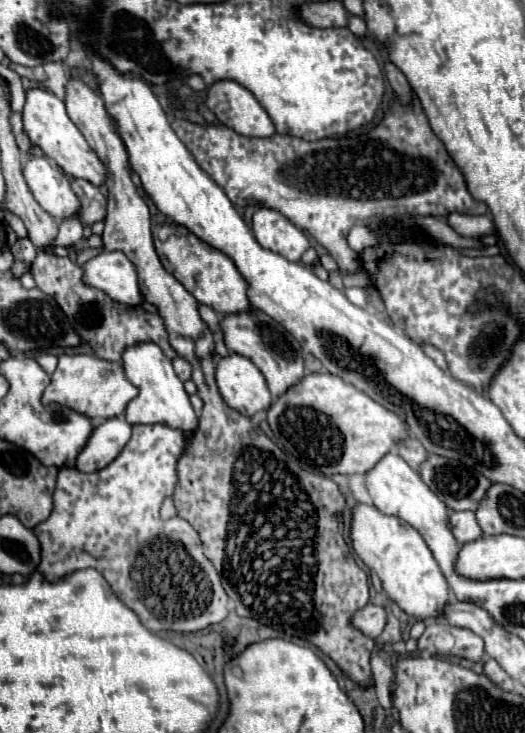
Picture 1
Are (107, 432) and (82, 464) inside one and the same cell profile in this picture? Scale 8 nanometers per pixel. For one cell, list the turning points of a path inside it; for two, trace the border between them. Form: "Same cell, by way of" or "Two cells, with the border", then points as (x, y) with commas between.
Same cell, by way of (95, 447)

